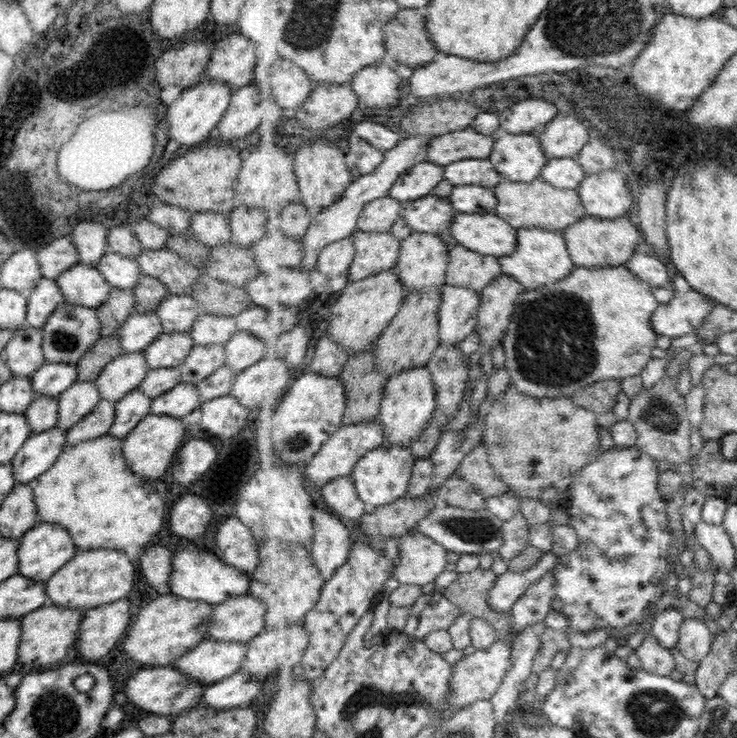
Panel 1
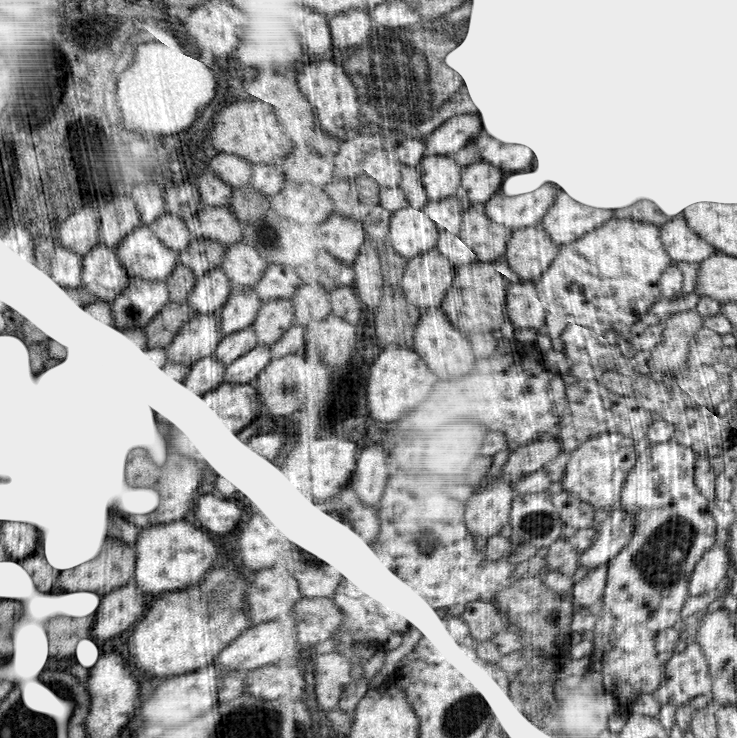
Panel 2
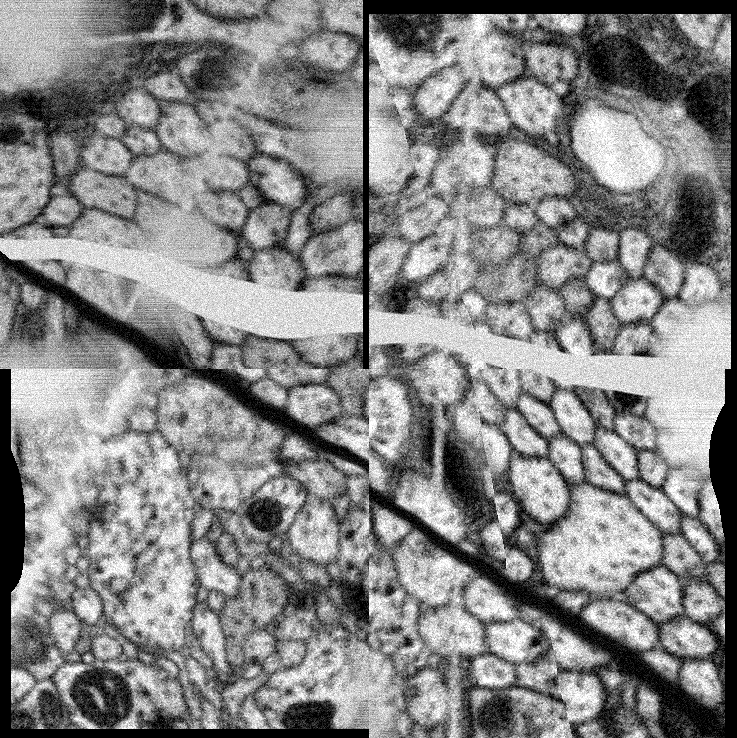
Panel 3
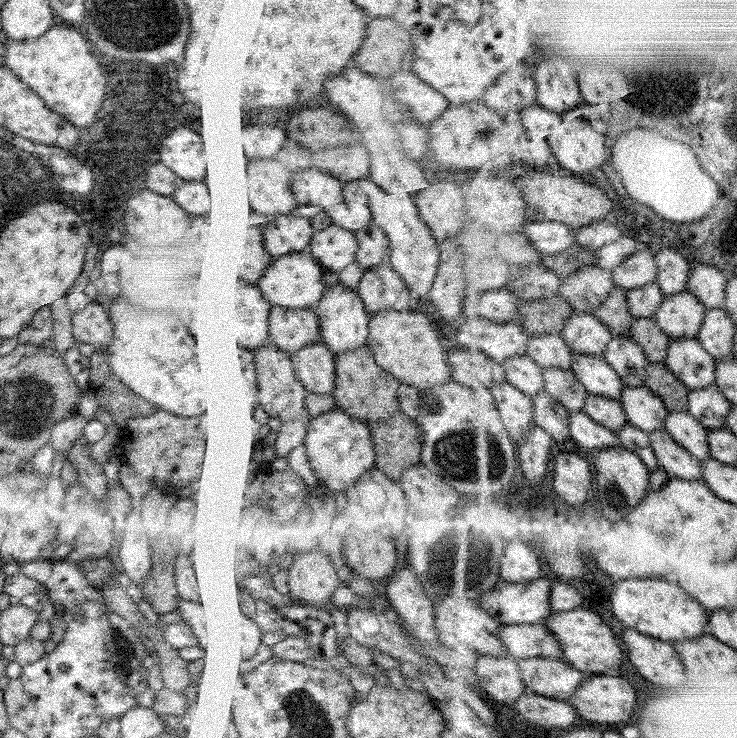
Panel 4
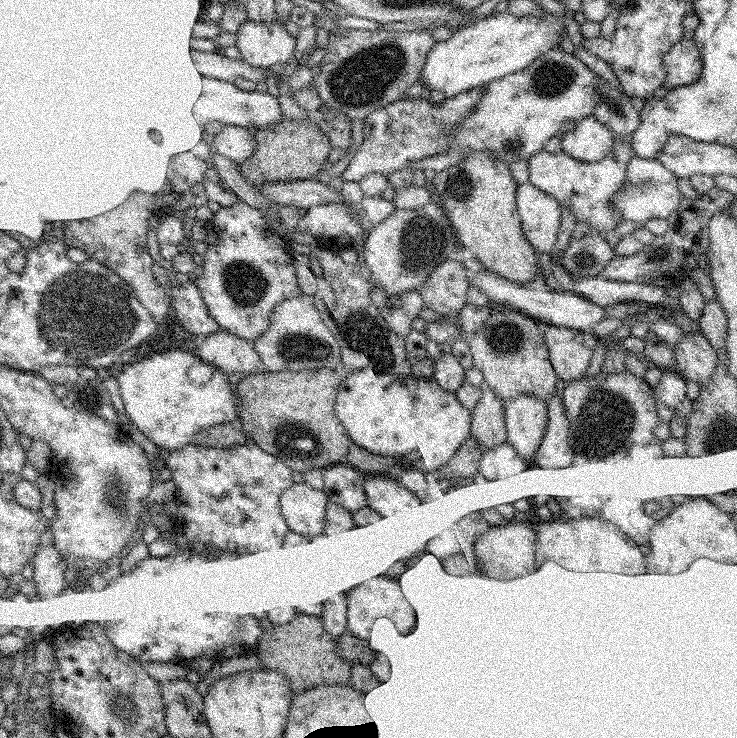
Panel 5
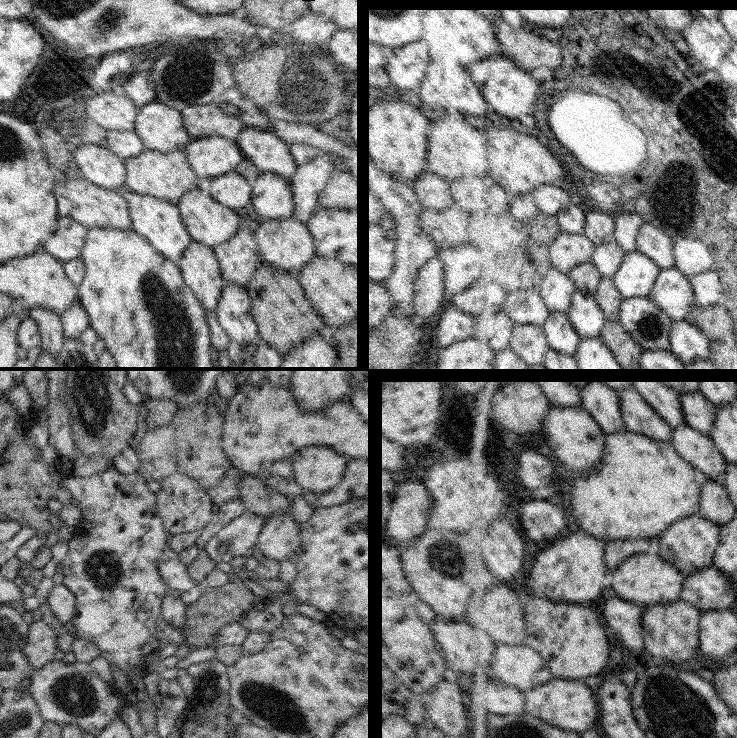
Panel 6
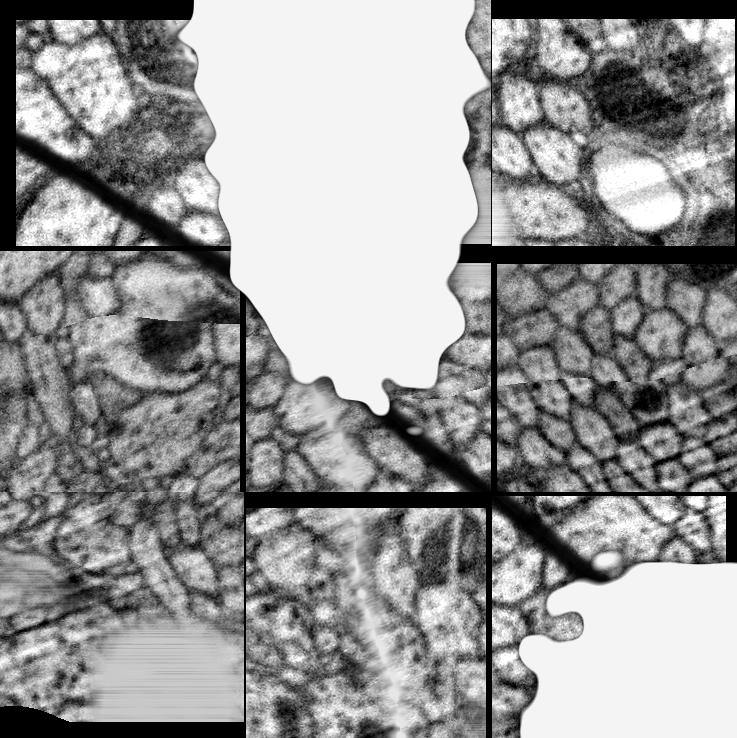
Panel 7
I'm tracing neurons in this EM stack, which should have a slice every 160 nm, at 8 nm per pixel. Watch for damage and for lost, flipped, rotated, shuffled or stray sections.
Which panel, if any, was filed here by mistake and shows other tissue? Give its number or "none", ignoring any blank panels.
5

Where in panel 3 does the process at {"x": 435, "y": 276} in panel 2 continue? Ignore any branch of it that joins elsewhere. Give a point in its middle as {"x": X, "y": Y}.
{"x": 324, "y": 341}

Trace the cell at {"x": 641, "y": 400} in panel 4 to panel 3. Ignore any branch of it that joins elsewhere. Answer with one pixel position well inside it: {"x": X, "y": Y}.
{"x": 575, "y": 421}

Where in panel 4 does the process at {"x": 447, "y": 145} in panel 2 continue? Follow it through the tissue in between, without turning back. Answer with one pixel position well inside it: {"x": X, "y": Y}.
{"x": 359, "y": 196}

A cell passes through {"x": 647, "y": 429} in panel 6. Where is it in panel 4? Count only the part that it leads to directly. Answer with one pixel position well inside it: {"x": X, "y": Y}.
{"x": 676, "y": 462}

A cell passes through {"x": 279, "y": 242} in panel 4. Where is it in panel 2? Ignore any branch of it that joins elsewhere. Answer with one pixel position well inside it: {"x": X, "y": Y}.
{"x": 481, "y": 182}

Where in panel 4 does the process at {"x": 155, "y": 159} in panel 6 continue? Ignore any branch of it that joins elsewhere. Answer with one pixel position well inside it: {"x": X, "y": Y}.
{"x": 199, "y": 248}

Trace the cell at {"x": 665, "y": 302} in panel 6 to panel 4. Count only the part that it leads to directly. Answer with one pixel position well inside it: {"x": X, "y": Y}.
{"x": 717, "y": 333}

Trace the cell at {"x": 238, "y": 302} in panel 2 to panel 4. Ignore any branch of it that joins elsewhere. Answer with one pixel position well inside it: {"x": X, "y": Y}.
{"x": 597, "y": 378}

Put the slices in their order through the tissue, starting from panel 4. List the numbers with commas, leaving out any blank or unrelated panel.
4, 7, 1, 3, 6, 2

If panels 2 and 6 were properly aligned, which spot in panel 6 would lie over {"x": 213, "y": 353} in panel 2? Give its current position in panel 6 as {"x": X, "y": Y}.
{"x": 573, "y": 364}

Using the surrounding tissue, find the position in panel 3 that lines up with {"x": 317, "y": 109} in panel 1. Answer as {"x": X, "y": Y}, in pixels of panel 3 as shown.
{"x": 410, "y": 127}

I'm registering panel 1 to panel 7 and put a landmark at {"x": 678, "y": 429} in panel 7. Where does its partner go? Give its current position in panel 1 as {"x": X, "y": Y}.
{"x": 26, "y": 377}

